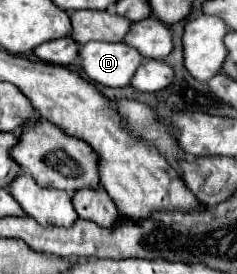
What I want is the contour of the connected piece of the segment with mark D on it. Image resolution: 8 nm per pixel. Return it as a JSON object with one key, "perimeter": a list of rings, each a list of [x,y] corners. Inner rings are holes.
{"perimeter":[[[90,41],[80,47],[82,67],[86,75],[106,87],[126,87],[134,77],[134,71],[144,61],[128,43],[102,43]]]}

